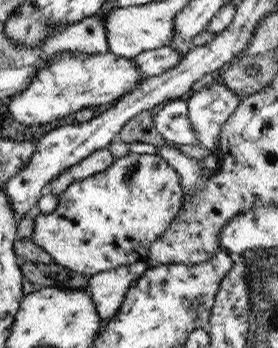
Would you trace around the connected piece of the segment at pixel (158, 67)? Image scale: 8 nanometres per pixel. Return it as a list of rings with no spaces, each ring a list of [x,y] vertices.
[[[166,45],[158,49],[143,51],[135,55],[131,60],[135,63],[138,71],[147,78],[172,69],[183,55],[184,53],[180,52],[180,50]]]

